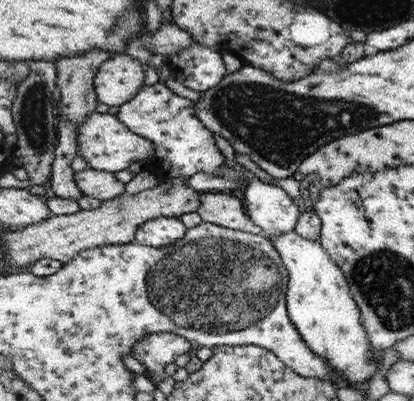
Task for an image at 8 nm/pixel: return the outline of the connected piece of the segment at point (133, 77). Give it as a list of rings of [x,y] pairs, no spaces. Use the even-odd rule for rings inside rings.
[[[115,56],[103,64],[96,76],[96,89],[100,100],[110,106],[129,102],[144,85],[146,67],[131,56]]]

